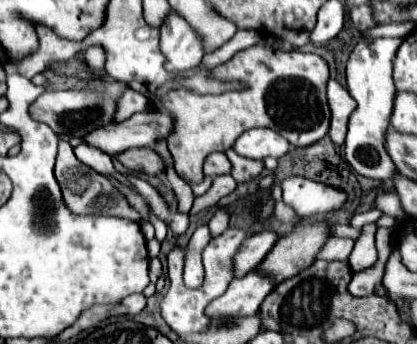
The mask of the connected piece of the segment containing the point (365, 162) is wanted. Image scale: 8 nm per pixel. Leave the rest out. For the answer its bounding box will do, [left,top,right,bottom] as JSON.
[345,38,401,182]

